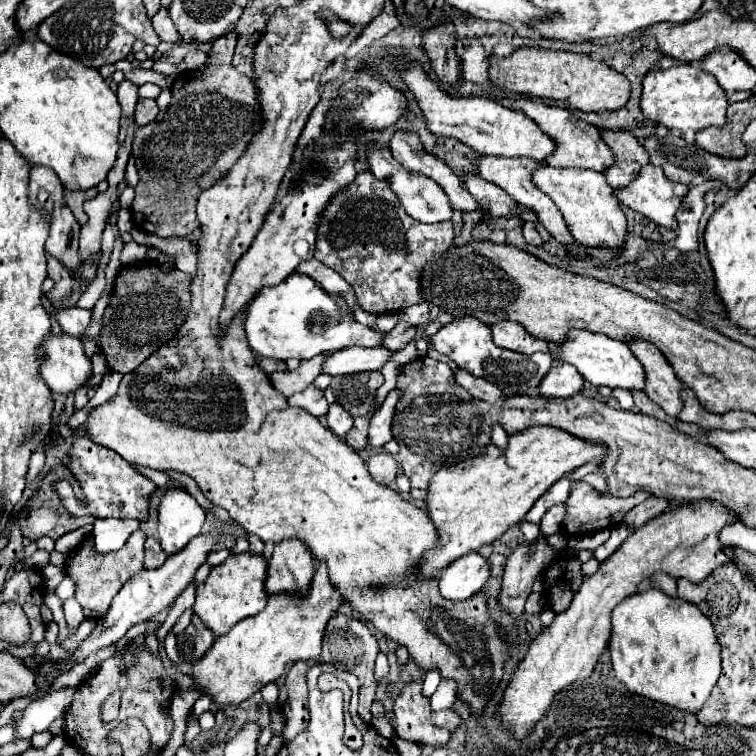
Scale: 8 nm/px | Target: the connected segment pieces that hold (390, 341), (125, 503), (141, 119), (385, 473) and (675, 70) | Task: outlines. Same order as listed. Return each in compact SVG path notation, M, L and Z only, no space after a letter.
M398 321L398 325L390 333L386 333L384 347L390 351L402 351L414 337L416 337L416 327L406 325L404 321Z
M78 437L70 451L70 471L78 479L82 493L86 497L86 507L80 507L78 515L92 515L92 517L138 517L146 519L148 509L148 495L156 489L150 479L134 471L128 461L118 457L112 449L104 449L102 445L90 441L88 437Z
M140 99L136 105L136 115L134 115L136 125L140 125L140 127L148 125L150 121L154 121L156 113L158 113L158 107L156 107L154 99Z
M390 453L372 455L366 465L368 465L368 471L370 471L372 479L380 485L390 485L398 475L398 463Z
M674 65L670 69L654 69L642 81L642 115L676 131L702 131L706 127L722 127L726 123L728 99L718 81L698 65Z

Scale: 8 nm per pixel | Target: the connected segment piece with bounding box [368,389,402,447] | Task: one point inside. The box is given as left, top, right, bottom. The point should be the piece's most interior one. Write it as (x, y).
(380, 432)

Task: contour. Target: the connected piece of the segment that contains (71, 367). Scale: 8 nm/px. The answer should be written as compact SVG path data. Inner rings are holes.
M52 335L44 341L42 351L48 355L40 371L46 385L60 395L76 393L92 377L92 361L84 355L78 337Z

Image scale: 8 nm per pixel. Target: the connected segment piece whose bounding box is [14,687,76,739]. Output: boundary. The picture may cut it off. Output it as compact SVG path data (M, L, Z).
M60 687L60 689L44 695L42 699L32 701L24 709L22 719L14 721L14 725L18 727L18 739L22 739L22 737L30 739L34 733L46 731L54 719L58 719L66 713L74 691L76 691L76 687Z

